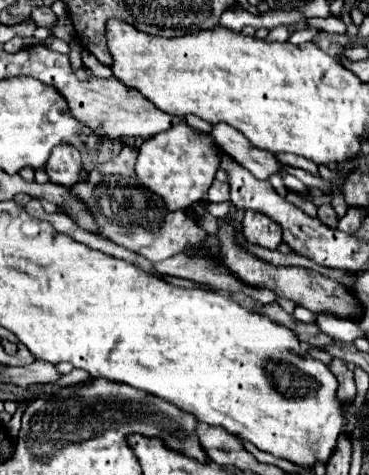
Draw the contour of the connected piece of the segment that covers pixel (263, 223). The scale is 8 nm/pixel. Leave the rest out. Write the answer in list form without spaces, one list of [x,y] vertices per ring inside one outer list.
[[[245,211],[243,217],[243,235],[249,243],[261,245],[267,249],[277,249],[281,239],[281,227],[275,221],[269,221],[269,217],[253,211]]]

